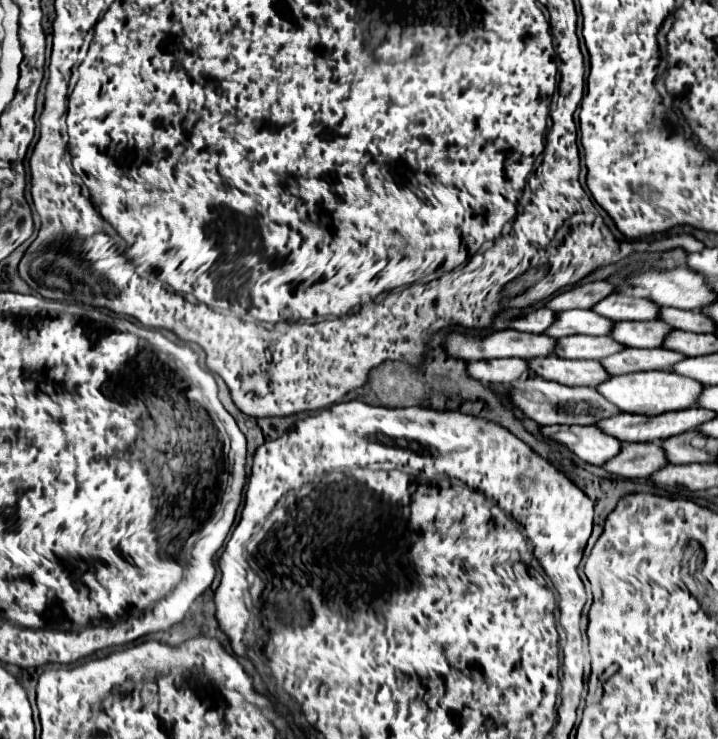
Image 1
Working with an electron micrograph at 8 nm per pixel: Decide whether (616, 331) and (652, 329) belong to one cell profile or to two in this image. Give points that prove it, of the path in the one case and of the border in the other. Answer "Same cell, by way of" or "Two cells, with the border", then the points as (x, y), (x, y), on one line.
Same cell, by way of (637, 339)

